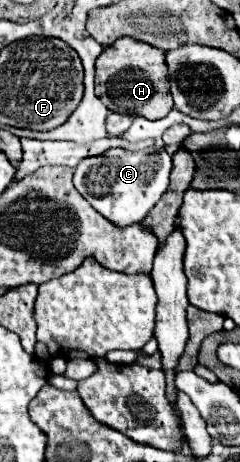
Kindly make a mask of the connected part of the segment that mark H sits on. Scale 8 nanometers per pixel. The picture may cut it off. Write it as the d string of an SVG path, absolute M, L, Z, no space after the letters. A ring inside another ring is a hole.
M119 38L95 62L95 94L113 112L137 114L147 120L167 116L173 108L173 98L169 92L165 52L133 38Z

